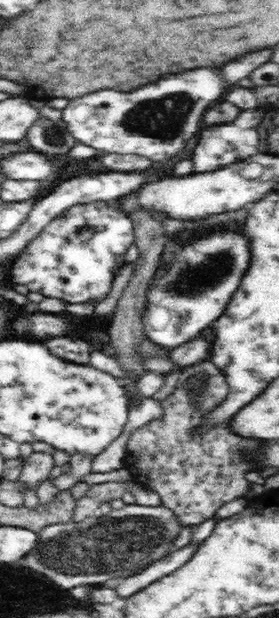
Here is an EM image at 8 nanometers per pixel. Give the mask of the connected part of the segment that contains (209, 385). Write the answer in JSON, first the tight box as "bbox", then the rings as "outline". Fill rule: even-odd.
{"bbox":[126,362,256,525],"outline":[[[200,362],[191,367],[182,368],[183,375],[178,380],[174,392],[166,397],[161,406],[164,409],[162,420],[152,420],[148,424],[138,428],[128,442],[128,454],[126,454],[126,468],[133,476],[133,480],[154,492],[157,492],[164,506],[173,511],[174,515],[182,525],[197,525],[210,518],[213,518],[216,511],[223,505],[242,498],[248,490],[248,482],[244,480],[244,472],[250,468],[238,462],[238,450],[240,448],[254,448],[256,440],[242,440],[236,434],[230,434],[226,426],[214,426],[204,434],[191,434],[195,422],[200,422],[203,416],[214,407],[217,407],[224,396],[228,394],[228,383],[224,373],[212,362]]]}

